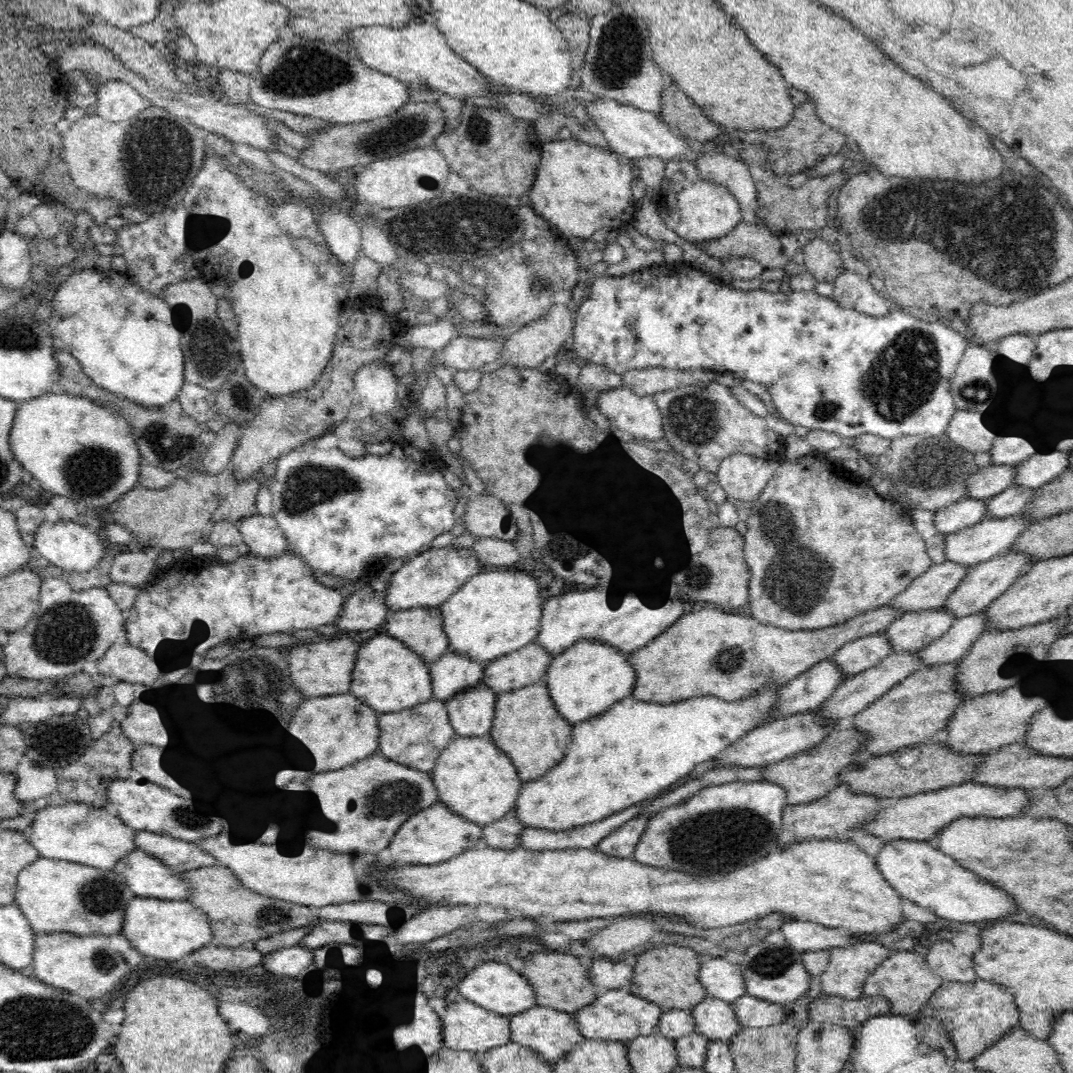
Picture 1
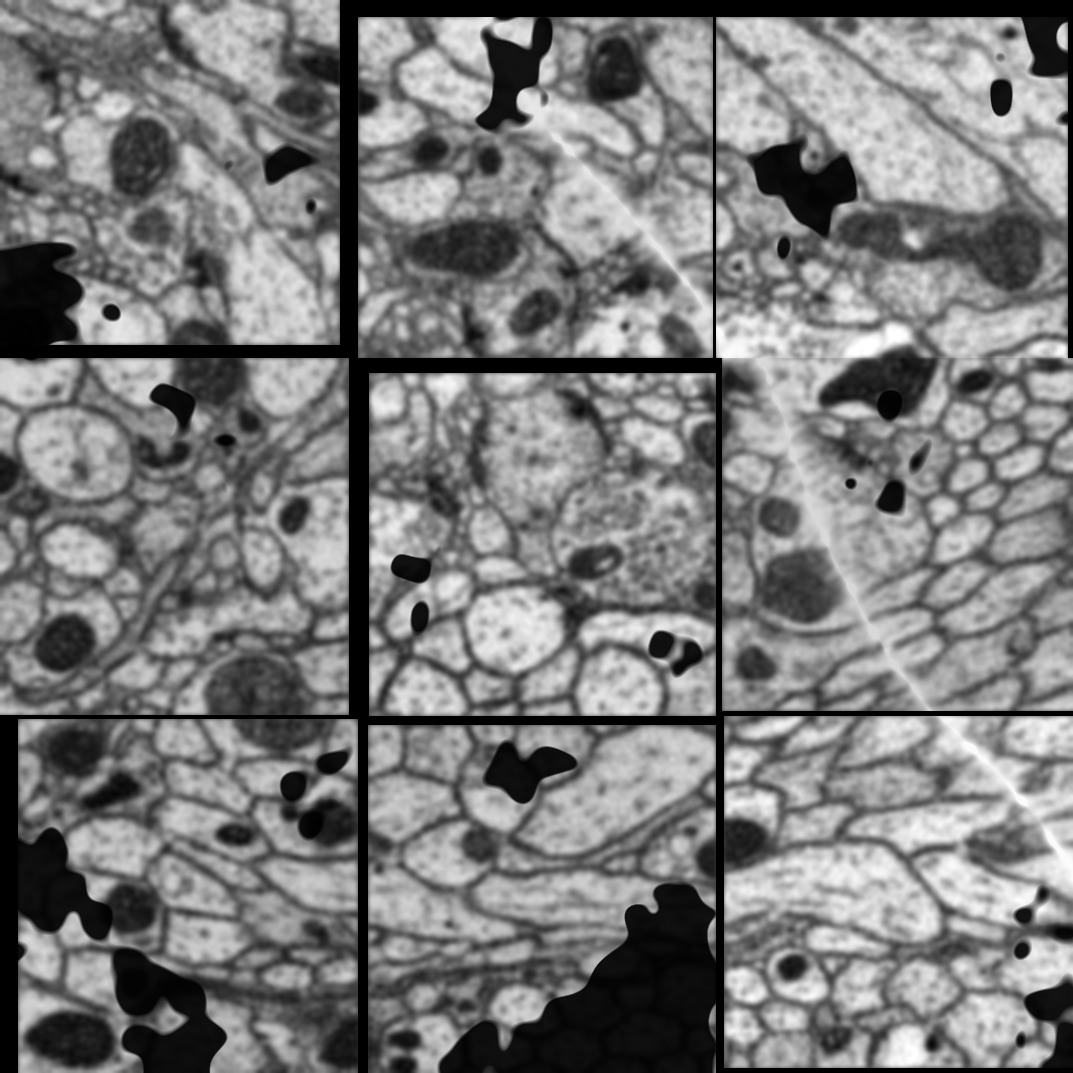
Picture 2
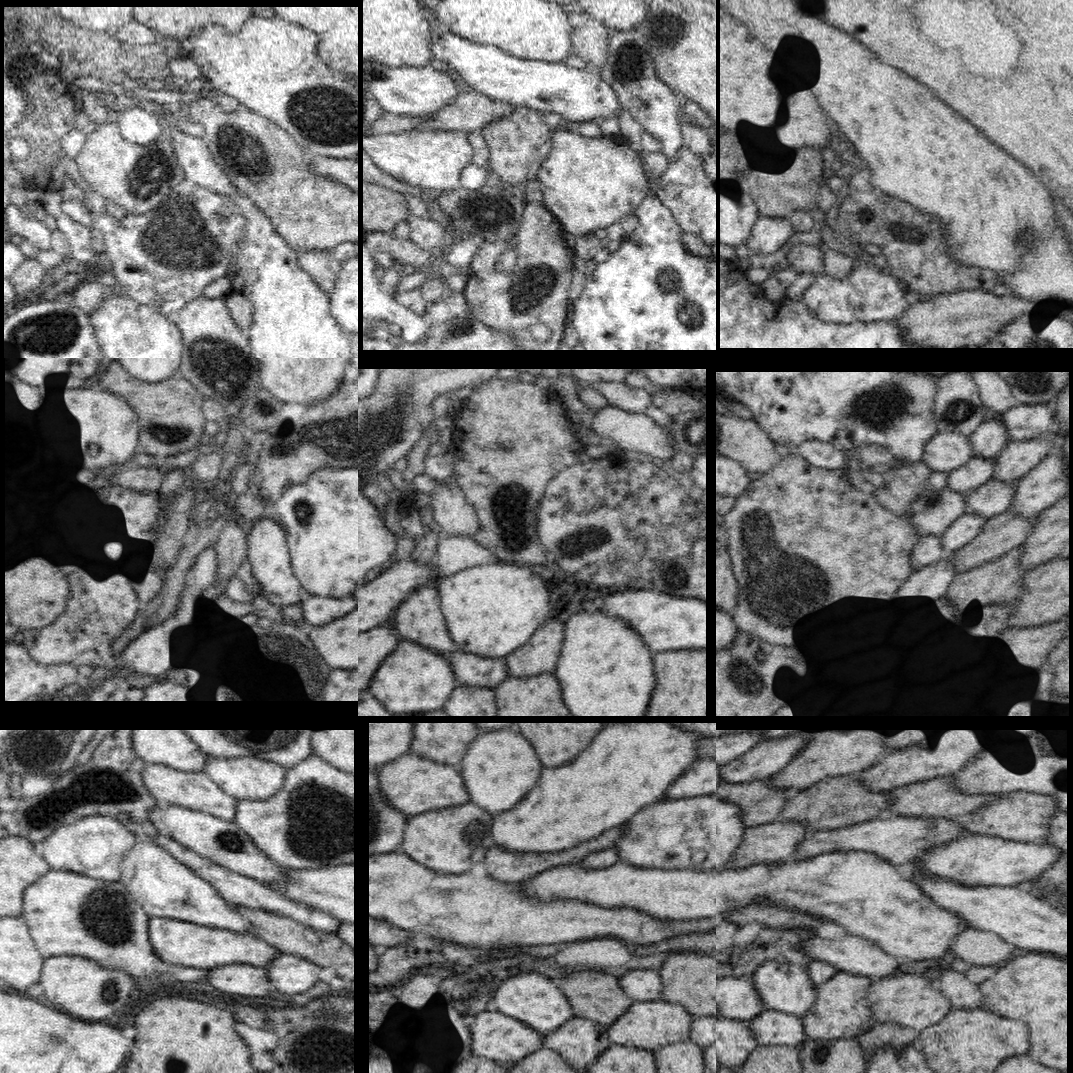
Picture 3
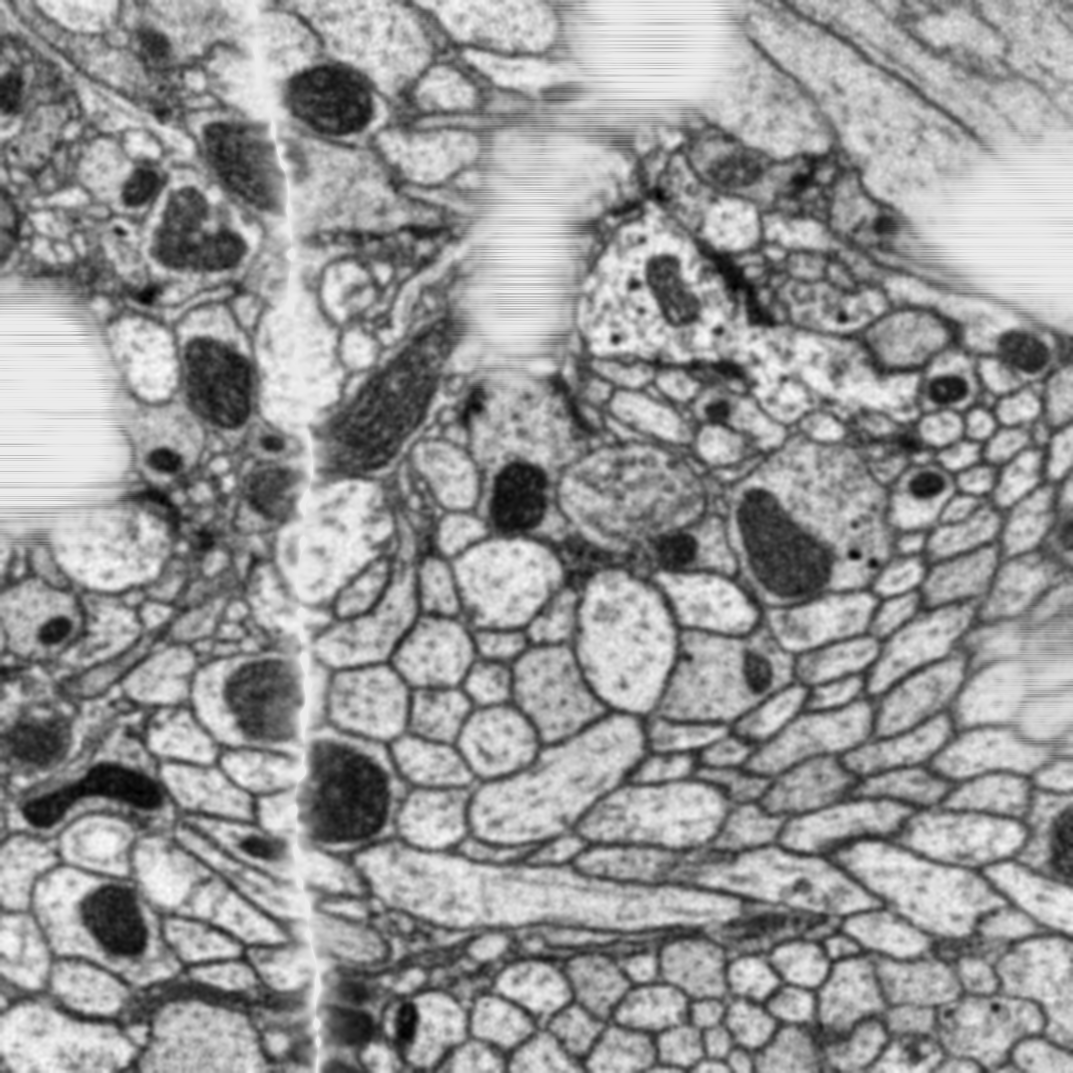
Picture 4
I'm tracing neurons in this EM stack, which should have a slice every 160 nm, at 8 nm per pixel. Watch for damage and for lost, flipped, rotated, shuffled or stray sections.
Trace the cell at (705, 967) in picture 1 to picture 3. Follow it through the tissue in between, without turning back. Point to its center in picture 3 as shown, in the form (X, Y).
(735, 998)

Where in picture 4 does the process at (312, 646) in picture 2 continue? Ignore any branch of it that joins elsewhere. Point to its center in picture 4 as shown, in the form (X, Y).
(369, 639)

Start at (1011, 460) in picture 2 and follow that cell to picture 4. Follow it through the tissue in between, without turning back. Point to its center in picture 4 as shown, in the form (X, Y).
(979, 480)

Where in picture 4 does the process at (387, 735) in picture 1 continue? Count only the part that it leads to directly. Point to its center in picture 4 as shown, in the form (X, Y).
(438, 715)

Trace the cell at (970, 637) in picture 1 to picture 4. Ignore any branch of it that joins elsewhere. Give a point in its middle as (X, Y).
(835, 694)

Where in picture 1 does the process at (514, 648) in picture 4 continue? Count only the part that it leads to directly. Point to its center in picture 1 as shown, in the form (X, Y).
(454, 673)

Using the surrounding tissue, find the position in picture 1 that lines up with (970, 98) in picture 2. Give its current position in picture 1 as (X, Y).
(981, 91)

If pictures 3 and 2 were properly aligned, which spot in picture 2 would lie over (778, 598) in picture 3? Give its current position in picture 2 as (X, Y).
(795, 588)

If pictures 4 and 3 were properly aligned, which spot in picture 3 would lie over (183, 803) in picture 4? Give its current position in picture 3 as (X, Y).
(177, 807)

